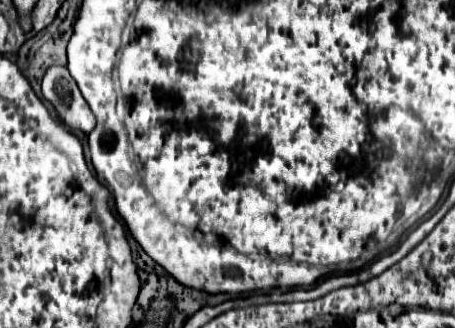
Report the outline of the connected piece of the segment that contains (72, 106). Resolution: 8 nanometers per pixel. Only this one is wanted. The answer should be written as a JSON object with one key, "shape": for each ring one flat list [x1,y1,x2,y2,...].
{"shape":[[53,65,45,71,43,77,43,97,55,107,59,117,71,127,83,133,93,131,95,115,85,103,77,83,69,75,67,67]]}

